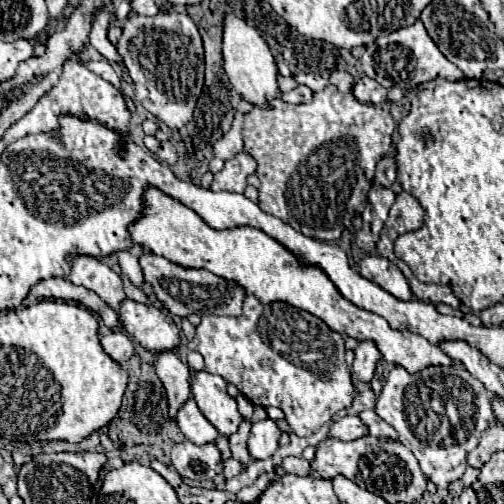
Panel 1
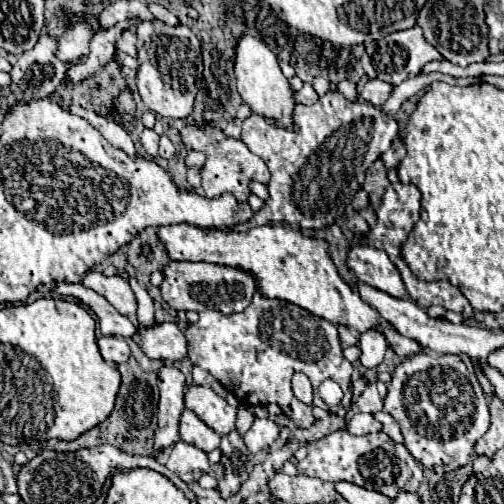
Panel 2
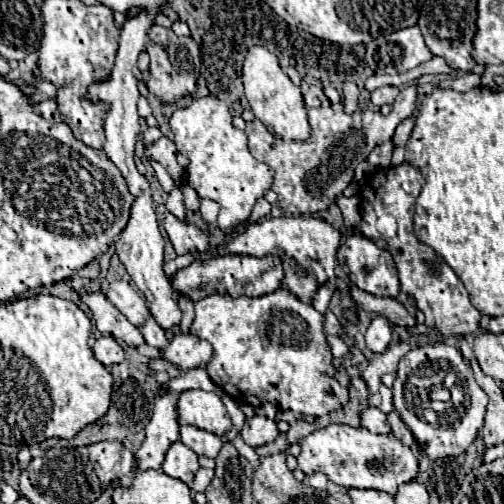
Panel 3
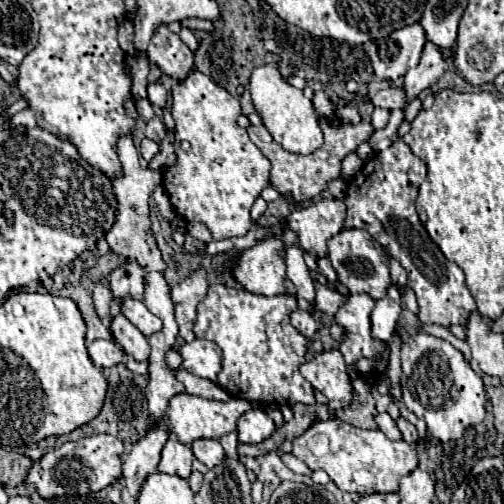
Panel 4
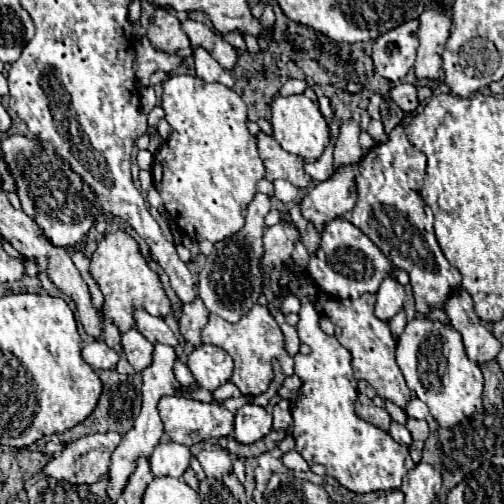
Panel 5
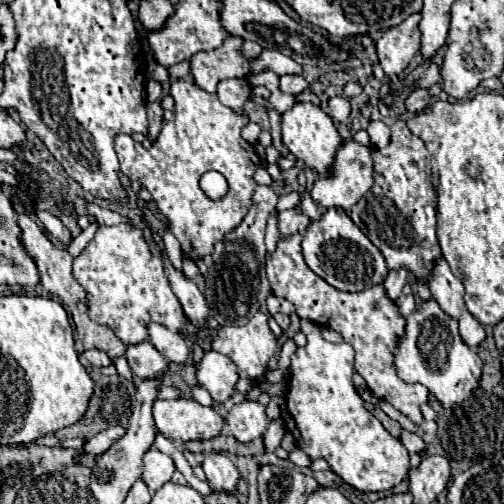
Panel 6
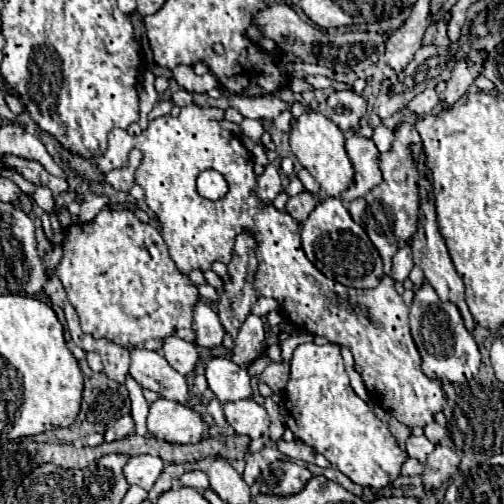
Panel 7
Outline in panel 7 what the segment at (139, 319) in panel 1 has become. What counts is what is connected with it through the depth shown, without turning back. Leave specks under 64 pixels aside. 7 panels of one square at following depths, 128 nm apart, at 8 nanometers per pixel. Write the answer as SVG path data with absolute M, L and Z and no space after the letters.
M212 358L206 364L206 380L216 398L224 404L228 400L252 398L252 376L228 358Z

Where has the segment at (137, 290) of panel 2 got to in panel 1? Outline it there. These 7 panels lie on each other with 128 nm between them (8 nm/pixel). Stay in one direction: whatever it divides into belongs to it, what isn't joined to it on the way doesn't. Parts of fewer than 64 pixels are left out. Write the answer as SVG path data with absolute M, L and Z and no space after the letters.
M120 252L120 254L118 254L118 264L120 264L122 272L130 278L132 286L142 288L142 284L144 284L144 276L142 276L142 268L140 268L138 260L136 260L130 252Z

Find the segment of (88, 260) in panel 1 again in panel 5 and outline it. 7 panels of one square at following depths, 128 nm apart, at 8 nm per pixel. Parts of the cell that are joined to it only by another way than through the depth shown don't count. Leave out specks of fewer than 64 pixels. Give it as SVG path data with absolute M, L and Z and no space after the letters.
M136 310L134 312L136 318L136 328L152 342L152 344L168 344L172 348L178 346L178 338L174 336L174 332L168 328L168 324L158 318L158 316L150 316L144 310Z

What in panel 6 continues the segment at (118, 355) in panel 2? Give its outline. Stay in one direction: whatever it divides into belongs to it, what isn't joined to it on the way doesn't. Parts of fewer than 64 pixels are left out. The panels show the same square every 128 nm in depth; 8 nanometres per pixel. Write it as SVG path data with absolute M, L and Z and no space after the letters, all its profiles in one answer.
M86 350L84 358L88 360L90 366L110 366L110 358L102 350Z

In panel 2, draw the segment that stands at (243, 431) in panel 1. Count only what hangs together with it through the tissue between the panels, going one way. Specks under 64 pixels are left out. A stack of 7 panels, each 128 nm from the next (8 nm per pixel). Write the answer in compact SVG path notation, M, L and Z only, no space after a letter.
M234 430L230 434L226 434L222 438L222 444L220 444L220 450L222 450L222 458L220 458L220 464L224 466L224 476L218 480L218 492L222 498L230 498L234 496L240 486L246 482L248 478L248 470L244 468L246 464L246 456L248 456L248 448L242 440L242 436Z

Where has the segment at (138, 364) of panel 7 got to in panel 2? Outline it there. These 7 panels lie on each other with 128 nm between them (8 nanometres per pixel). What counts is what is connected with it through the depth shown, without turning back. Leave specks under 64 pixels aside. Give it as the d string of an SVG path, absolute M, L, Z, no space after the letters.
M56 284L54 292L64 294L64 296L72 296L76 300L80 300L82 304L90 306L90 310L98 316L100 328L108 334L108 336L124 336L124 338L132 338L136 334L136 326L132 324L130 318L122 316L104 296L100 296L98 292L82 286L82 284Z

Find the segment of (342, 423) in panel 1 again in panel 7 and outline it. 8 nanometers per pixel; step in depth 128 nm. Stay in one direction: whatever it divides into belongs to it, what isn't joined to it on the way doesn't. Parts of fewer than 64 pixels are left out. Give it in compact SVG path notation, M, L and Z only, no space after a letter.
M410 436L408 442L406 442L406 452L408 452L408 456L420 460L422 464L424 464L426 456L428 456L432 450L434 450L434 444L432 444L426 436L420 436L420 438Z

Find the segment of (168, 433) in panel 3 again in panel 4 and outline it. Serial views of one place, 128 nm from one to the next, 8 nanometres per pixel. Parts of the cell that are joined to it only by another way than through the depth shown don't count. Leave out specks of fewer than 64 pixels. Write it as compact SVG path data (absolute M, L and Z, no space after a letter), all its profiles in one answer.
M160 422L156 424L156 428L148 430L148 434L132 446L130 454L124 456L122 474L124 474L126 488L132 498L138 496L144 480L156 472L158 462L160 462L160 452L166 440L168 440L168 432L164 430Z

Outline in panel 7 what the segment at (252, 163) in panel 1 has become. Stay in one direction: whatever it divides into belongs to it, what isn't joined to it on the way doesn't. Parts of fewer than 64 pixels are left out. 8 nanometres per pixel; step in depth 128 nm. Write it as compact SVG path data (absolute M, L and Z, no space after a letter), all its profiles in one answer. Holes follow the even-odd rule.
M190 104L182 108L180 116L162 116L148 124L146 130L142 130L140 136L130 136L126 130L114 128L108 134L108 148L102 156L92 156L92 166L96 172L106 174L116 168L126 166L126 158L130 150L138 148L142 152L142 164L134 170L134 180L138 186L146 192L146 204L150 210L156 212L156 216L162 222L162 238L170 250L172 260L176 262L178 270L182 274L190 274L192 270L210 270L214 262L232 260L232 244L236 242L236 236L240 232L252 232L256 236L258 247L256 255L258 270L256 270L256 294L274 298L280 304L282 316L288 318L290 324L296 328L302 328L308 334L326 336L330 342L338 342L342 346L348 346L354 362L362 368L362 380L366 384L366 390L370 394L370 400L382 406L390 416L400 420L406 426L420 426L434 422L434 414L442 412L446 406L446 394L438 380L432 380L424 376L420 364L418 348L412 340L410 326L408 326L408 306L404 304L402 296L394 290L394 280L390 276L384 276L380 284L372 290L358 290L348 288L338 282L328 280L304 254L300 244L300 224L284 210L276 210L274 206L264 204L256 196L256 174L252 170L252 156L246 150L246 146L240 142L238 136L232 132L220 128L220 120L224 118L224 110L218 108L198 108L196 104ZM204 170L216 170L224 176L228 184L228 192L220 200L208 200L196 192L196 178Z

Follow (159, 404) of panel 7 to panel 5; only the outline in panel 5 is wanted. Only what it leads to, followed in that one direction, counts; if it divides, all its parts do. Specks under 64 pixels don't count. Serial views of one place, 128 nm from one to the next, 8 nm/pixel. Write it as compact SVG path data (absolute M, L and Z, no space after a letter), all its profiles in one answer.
M164 396L160 400L160 418L164 424L164 432L172 442L192 446L198 442L206 442L210 438L228 436L234 430L234 414L218 404L204 404L184 396Z

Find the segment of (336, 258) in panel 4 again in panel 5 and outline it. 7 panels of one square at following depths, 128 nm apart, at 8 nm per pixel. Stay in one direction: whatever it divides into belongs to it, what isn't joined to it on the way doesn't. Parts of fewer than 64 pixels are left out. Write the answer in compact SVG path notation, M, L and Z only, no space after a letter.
M344 218L330 220L320 234L320 248L308 260L308 274L314 282L336 298L358 298L366 292L374 294L382 280L392 272L392 262L356 228Z

